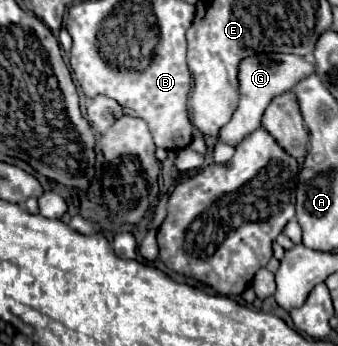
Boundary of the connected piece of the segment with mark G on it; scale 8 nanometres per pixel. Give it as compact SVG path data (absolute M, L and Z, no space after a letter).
M263 53L263 55L251 55L247 59L243 59L239 65L239 91L241 91L239 107L233 113L231 121L221 127L219 139L223 139L229 145L241 143L249 133L253 133L255 129L261 127L261 117L263 117L267 105L271 103L271 99L293 89L301 79L305 79L313 71L315 71L315 63L305 57L299 57L299 55L283 55L283 53L267 55L267 53Z

